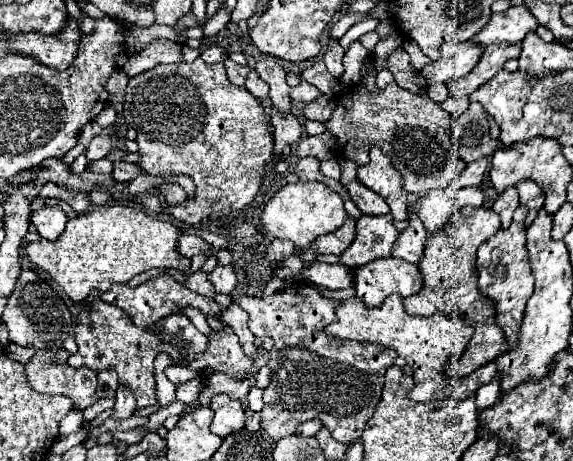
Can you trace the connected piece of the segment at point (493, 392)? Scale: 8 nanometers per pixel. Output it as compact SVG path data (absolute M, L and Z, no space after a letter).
M500 372L488 382L488 384L482 384L478 390L476 390L476 404L478 404L478 410L482 408L488 408L496 402L500 394Z

